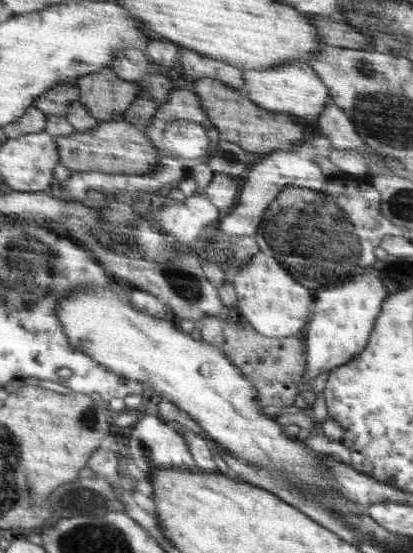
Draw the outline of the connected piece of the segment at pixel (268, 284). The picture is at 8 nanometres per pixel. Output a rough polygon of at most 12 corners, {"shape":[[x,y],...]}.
{"shape":[[274,257],[233,275],[238,310],[268,337],[304,334],[310,291]]}

